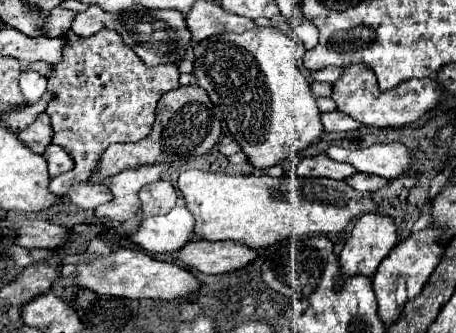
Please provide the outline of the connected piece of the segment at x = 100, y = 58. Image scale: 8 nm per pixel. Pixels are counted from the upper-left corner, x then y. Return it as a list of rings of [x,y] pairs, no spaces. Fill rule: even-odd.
[[[103,28],[93,36],[69,40],[63,46],[61,62],[53,64],[51,76],[47,76],[47,92],[53,98],[45,112],[51,118],[51,142],[69,152],[75,168],[53,178],[49,190],[55,196],[65,196],[73,184],[89,178],[109,144],[143,140],[151,132],[159,98],[175,88],[179,88],[175,64],[145,66],[115,30]]]

